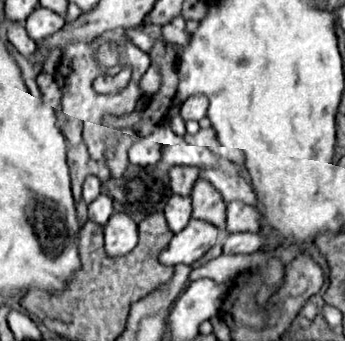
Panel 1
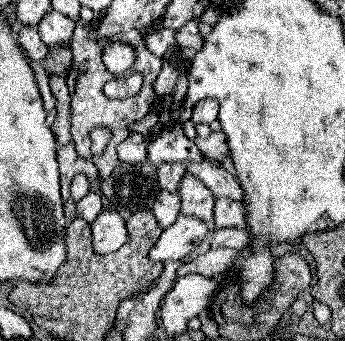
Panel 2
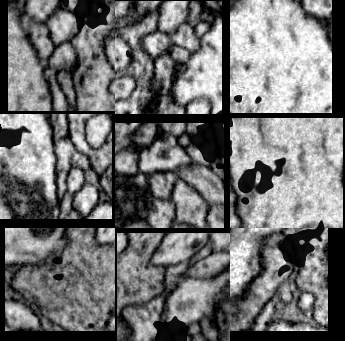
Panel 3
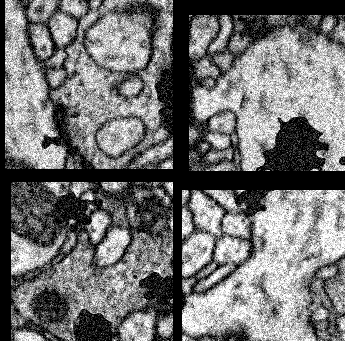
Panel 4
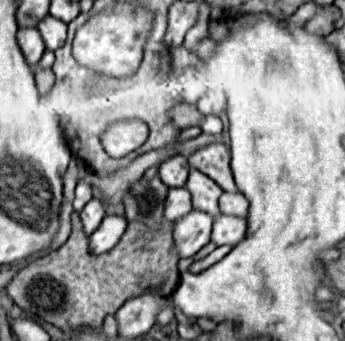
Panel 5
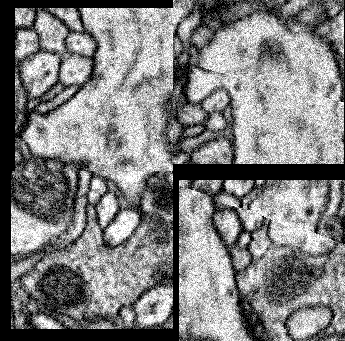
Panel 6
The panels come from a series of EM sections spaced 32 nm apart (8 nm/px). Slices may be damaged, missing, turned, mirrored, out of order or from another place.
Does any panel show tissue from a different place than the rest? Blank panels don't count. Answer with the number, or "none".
none

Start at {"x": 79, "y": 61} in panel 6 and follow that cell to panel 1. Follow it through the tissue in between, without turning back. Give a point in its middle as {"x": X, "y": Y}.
{"x": 238, "y": 244}

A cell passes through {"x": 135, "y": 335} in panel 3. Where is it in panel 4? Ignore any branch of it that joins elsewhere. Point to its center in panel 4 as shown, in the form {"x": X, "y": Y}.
{"x": 167, "y": 326}

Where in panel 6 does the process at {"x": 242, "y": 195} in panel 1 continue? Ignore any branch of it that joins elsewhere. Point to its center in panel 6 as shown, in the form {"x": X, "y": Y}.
{"x": 217, "y": 156}

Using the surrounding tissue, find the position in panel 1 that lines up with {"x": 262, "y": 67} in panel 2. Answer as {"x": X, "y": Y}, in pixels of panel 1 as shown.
{"x": 250, "y": 63}

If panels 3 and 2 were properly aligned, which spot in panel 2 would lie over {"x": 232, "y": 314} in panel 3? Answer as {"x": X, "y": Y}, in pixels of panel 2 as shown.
{"x": 250, "y": 325}

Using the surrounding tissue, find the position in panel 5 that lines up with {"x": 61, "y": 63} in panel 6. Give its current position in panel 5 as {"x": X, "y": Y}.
{"x": 214, "y": 222}

